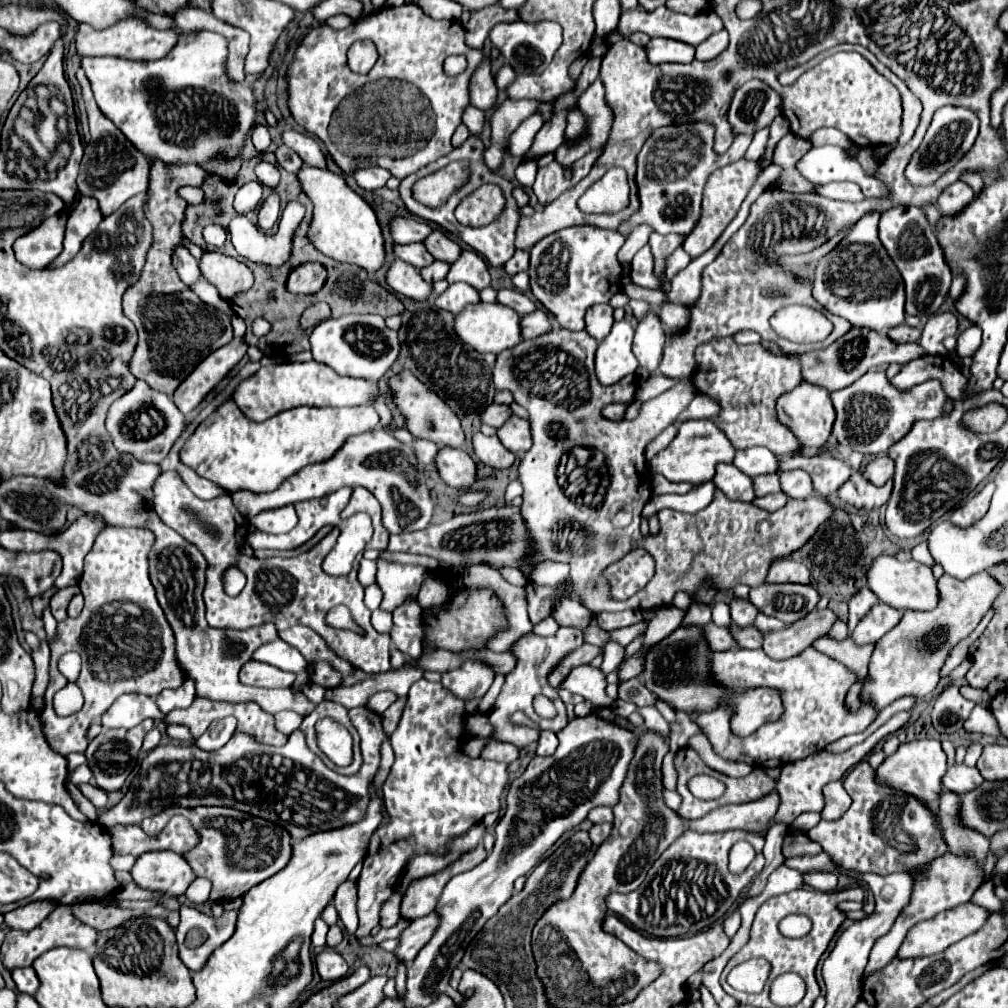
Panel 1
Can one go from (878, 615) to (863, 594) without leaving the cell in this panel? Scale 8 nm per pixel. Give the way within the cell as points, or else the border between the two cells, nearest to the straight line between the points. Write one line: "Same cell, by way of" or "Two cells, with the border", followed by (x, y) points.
Two cells, with the border (850, 634), (857, 627), (859, 620), (864, 618), (865, 614), (878, 601)

